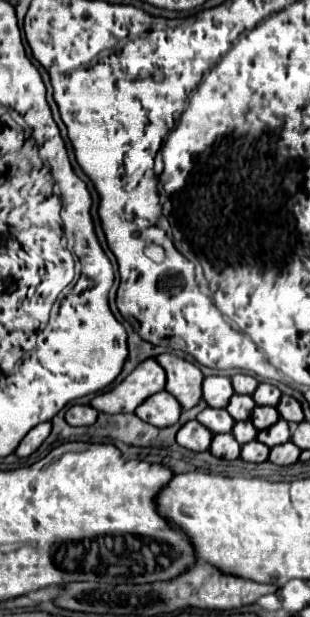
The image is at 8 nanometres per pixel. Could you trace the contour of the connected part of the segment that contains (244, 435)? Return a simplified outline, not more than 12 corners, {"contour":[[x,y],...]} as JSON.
{"contour":[[237,421],[231,433],[239,445],[255,441],[257,429],[251,421]]}

